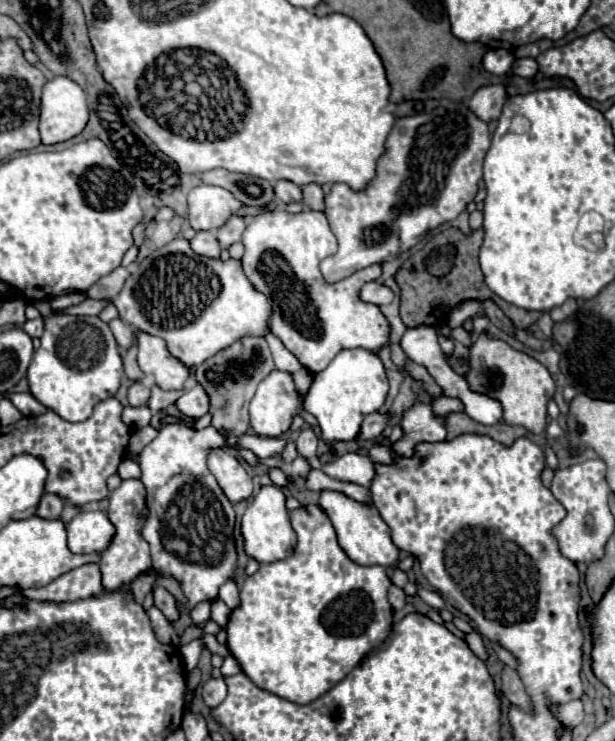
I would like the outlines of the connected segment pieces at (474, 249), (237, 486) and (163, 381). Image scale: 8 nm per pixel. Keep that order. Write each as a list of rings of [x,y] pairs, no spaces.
[[[448,227],[446,231],[434,235],[422,251],[414,253],[406,259],[404,267],[396,273],[396,281],[400,285],[400,317],[406,327],[416,325],[444,325],[448,313],[462,301],[468,299],[498,299],[496,293],[488,289],[484,283],[480,265],[478,265],[478,251],[482,245],[484,231],[476,229],[464,235],[456,227]]]
[[[214,449],[208,459],[212,475],[216,477],[218,485],[222,487],[224,495],[230,499],[232,505],[252,497],[252,479],[234,455],[224,449]]]
[[[134,331],[138,339],[138,365],[140,369],[154,377],[154,383],[162,389],[182,389],[190,371],[180,365],[176,357],[170,355],[166,343],[160,337],[148,335],[144,331]]]

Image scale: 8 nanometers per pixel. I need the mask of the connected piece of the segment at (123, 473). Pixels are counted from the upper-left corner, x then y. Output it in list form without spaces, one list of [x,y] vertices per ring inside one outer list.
[[[126,457],[119,465],[117,474],[122,480],[140,478],[141,470],[136,461]]]

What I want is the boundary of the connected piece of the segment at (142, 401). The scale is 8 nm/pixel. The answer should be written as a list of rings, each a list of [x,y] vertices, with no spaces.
[[[134,381],[128,389],[128,401],[132,407],[142,407],[146,405],[150,399],[150,389],[146,385],[142,385],[140,381]]]

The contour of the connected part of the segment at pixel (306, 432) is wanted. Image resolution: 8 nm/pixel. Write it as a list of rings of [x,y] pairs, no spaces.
[[[306,415],[306,417],[308,417],[308,425],[310,427],[300,431],[300,437],[296,439],[296,447],[298,447],[298,453],[308,459],[308,463],[310,463],[312,469],[322,469],[322,463],[316,457],[316,447],[318,447],[318,435],[314,431],[316,419],[312,415]]]

